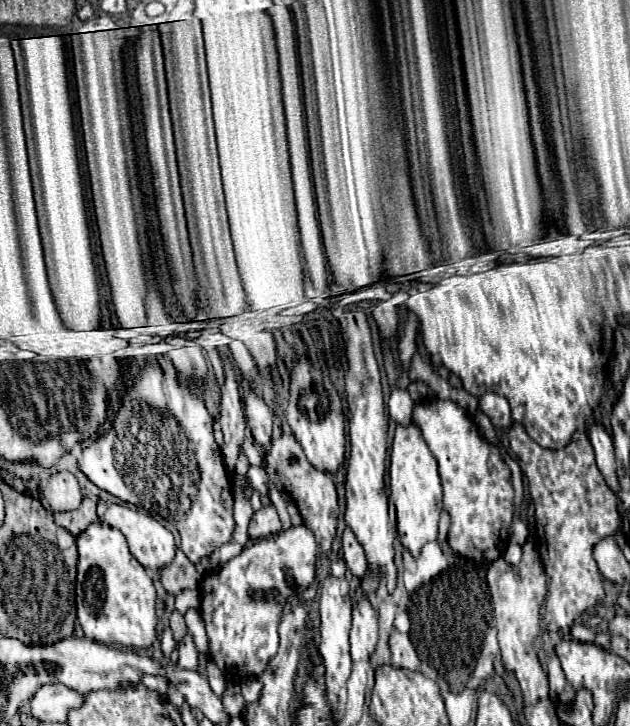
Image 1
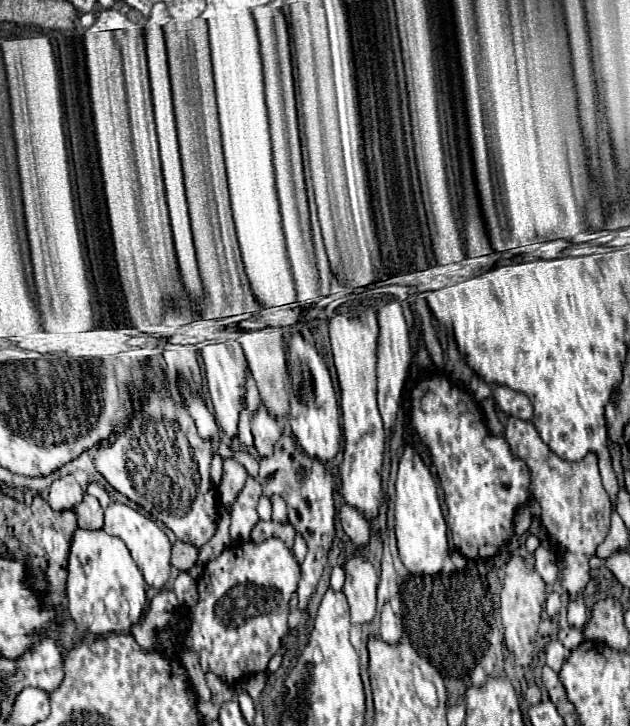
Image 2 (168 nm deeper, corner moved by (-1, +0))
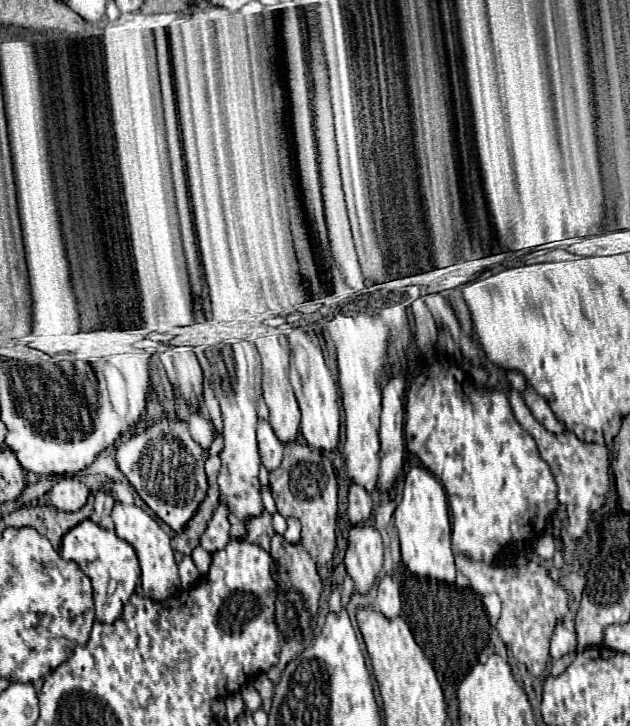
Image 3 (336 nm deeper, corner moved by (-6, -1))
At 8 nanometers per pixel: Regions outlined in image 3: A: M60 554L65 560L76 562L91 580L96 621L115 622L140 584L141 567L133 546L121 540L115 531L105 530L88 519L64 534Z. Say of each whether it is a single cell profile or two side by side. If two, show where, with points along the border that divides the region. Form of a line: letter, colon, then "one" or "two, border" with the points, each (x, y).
A: one

